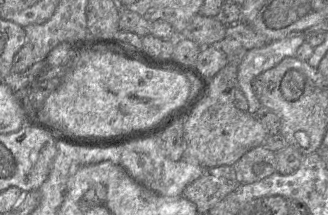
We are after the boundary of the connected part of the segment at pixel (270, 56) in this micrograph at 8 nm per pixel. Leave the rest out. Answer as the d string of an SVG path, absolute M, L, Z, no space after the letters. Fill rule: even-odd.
M295 36L267 43L248 50L238 66L238 86L248 102L247 112L255 114L261 104L253 90L253 81L261 73L273 68L286 57L294 57L304 42L304 36Z

